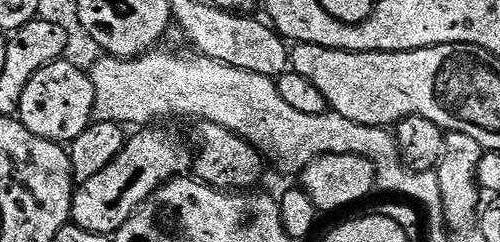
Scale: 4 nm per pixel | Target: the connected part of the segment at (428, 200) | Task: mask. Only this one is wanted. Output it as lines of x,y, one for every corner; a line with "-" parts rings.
161,49
136,59
105,55
87,71
95,91
93,117
98,123
119,123
133,129
156,124
168,115
190,115
196,121
223,125
242,135
270,168
281,175
298,176
312,159
324,155
358,155
373,167
378,188
414,199
437,219
443,215
437,172
410,167
401,159
392,130
363,125
327,109
323,113
298,113
283,97
270,76
232,67
200,53
164,55

